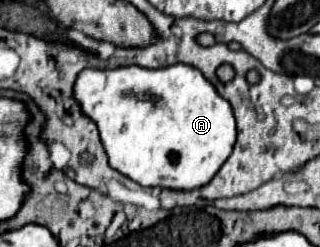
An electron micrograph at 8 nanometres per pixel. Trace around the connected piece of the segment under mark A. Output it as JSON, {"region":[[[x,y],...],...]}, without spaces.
{"region":[[[176,63],[164,69],[116,67],[84,69],[74,83],[74,99],[100,131],[100,141],[108,155],[108,165],[142,187],[162,187],[172,191],[192,191],[210,183],[216,171],[232,153],[236,143],[236,121],[230,103],[220,97],[210,81],[192,65]]]}

